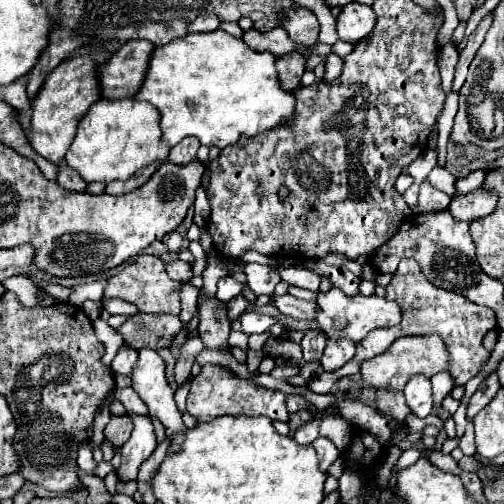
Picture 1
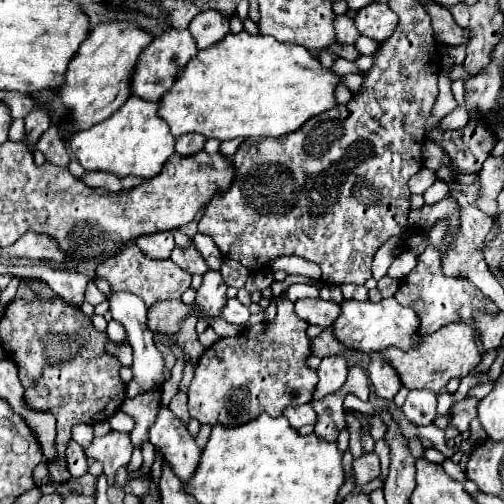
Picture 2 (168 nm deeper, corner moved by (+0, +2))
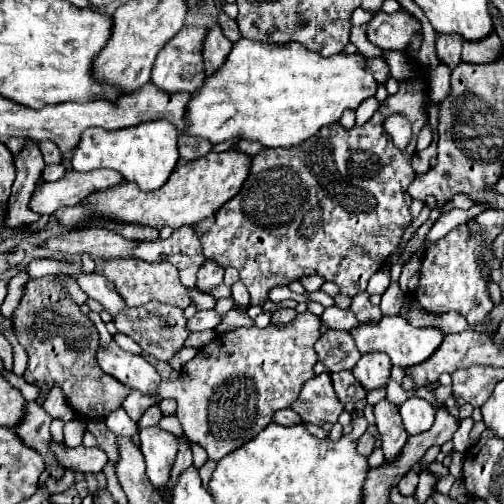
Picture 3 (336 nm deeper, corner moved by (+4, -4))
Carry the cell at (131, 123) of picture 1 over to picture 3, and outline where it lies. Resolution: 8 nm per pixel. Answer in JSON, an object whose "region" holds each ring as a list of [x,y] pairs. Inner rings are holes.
{"region":[[[149,120],[131,128],[119,128],[119,130],[105,130],[105,128],[87,128],[81,134],[81,140],[77,148],[73,150],[73,170],[77,172],[89,172],[97,168],[111,168],[123,174],[125,180],[135,182],[141,190],[151,192],[161,188],[171,170],[175,168],[179,160],[177,152],[177,138],[179,132],[173,124],[167,120]]]}

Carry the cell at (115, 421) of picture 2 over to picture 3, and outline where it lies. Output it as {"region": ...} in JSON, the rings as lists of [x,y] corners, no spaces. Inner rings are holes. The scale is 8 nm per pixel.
{"region":[[[151,406],[151,408],[147,408],[145,414],[137,420],[137,428],[139,428],[139,430],[145,430],[145,428],[149,428],[149,426],[155,426],[155,424],[159,422],[159,418],[161,418],[159,406]]]}

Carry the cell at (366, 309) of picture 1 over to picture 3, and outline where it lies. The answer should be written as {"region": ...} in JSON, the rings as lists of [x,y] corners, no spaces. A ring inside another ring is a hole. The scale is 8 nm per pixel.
{"region":[[[383,316],[379,322],[361,322],[355,328],[349,330],[349,334],[355,340],[355,346],[361,354],[369,354],[369,352],[385,352],[393,366],[413,366],[413,364],[421,364],[423,360],[427,360],[431,356],[431,352],[437,350],[437,346],[441,344],[443,332],[439,328],[415,328],[411,326],[403,316]]]}

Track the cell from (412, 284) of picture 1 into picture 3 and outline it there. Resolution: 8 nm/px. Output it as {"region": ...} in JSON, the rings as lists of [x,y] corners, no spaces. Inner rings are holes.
{"region":[[[465,224],[451,230],[441,240],[429,244],[429,248],[423,254],[419,284],[411,292],[415,302],[425,312],[435,314],[435,316],[455,311],[461,312],[470,324],[484,320],[486,315],[493,310],[493,302],[489,298],[485,280],[483,280],[489,274],[489,268],[477,266],[477,262],[475,262],[475,258],[483,256],[483,252],[485,252],[483,238],[469,232],[469,228]]]}

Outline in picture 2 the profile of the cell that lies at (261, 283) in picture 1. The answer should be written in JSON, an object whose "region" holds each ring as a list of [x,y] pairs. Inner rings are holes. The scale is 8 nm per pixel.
{"region":[[[281,296],[277,300],[277,314],[273,322],[241,330],[241,336],[237,338],[221,338],[217,344],[203,352],[187,392],[191,418],[209,426],[215,426],[217,422],[221,422],[221,426],[241,426],[257,418],[261,412],[267,412],[269,416],[281,416],[287,406],[297,406],[311,400],[317,372],[305,364],[305,360],[311,356],[311,340],[305,334],[309,324],[305,324],[303,318],[297,318],[291,301],[281,300]]]}

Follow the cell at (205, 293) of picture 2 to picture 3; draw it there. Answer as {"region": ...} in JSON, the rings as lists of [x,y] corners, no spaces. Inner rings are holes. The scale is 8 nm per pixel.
{"region":[[[205,260],[205,264],[199,268],[197,274],[197,290],[209,294],[219,284],[223,284],[223,268],[213,264],[213,260]]]}

